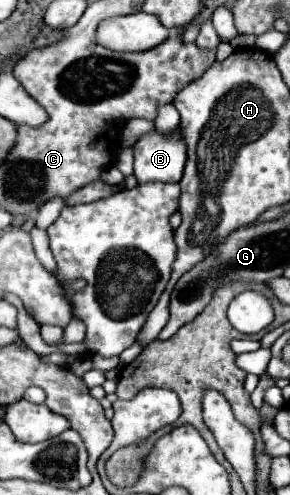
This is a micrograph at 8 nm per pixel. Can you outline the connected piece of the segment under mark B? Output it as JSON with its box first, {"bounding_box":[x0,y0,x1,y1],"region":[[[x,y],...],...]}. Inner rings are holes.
{"bounding_box":[134,127,188,183],"region":[[[176,127],[170,135],[154,129],[144,133],[134,145],[134,175],[140,183],[178,183],[182,179],[186,159],[188,149],[180,127]]]}

